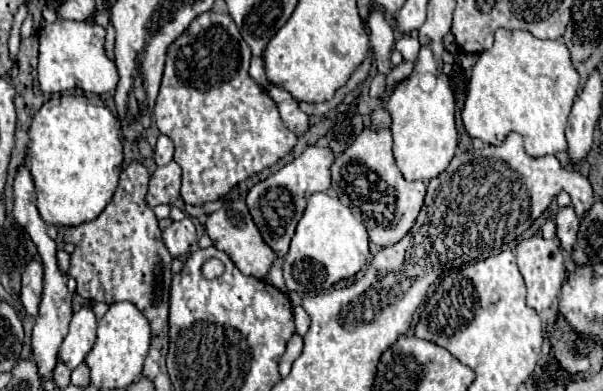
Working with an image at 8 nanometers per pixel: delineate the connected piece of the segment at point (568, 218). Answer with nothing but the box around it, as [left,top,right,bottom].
[555,206,579,250]

